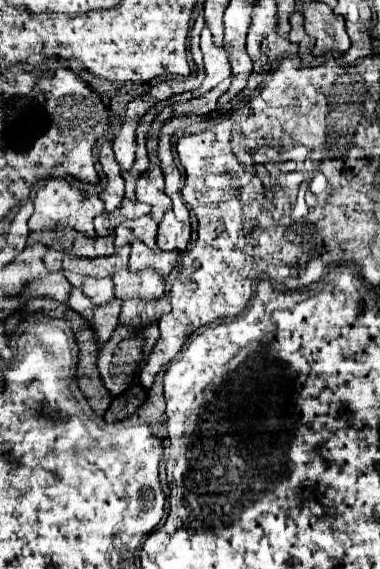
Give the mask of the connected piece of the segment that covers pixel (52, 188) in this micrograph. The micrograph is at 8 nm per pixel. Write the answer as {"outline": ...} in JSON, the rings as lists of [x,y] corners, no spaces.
{"outline":[[[53,178],[49,182],[45,182],[37,196],[33,198],[35,204],[35,214],[29,220],[29,230],[37,232],[37,230],[55,230],[55,228],[71,228],[77,230],[89,238],[95,238],[95,230],[93,230],[93,220],[95,216],[103,214],[103,202],[101,198],[93,196],[93,194],[81,194],[79,190],[75,190],[69,182]]]}

